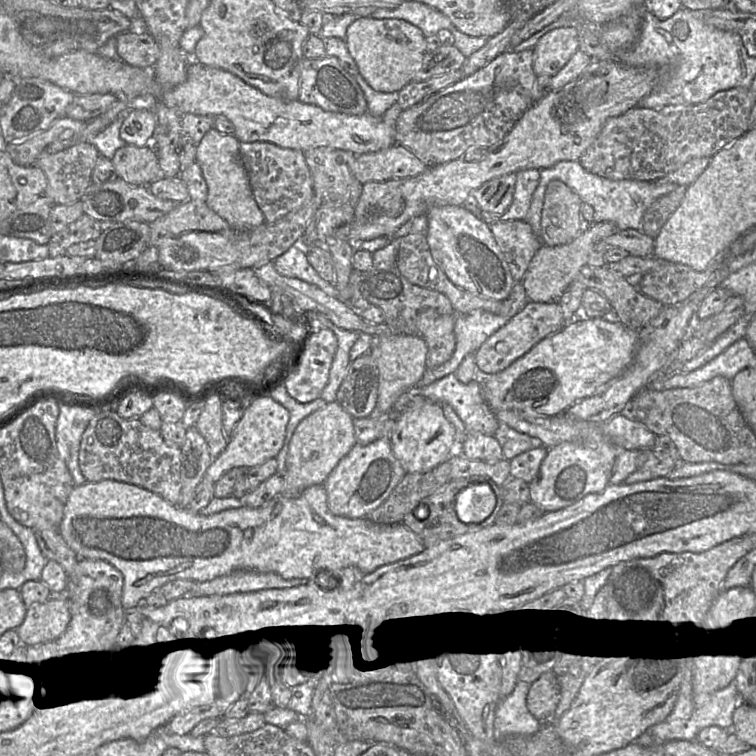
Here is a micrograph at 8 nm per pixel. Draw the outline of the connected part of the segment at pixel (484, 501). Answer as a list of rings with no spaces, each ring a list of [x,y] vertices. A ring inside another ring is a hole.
[[[473,482],[457,494],[454,509],[461,522],[479,524],[492,515],[496,496],[490,488],[490,482]]]

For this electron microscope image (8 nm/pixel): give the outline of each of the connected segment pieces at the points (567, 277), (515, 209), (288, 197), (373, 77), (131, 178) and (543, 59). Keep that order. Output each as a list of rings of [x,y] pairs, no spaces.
[[[611,222],[592,223],[583,228],[580,234],[570,243],[560,246],[542,245],[533,256],[528,269],[521,281],[530,302],[554,303],[573,283],[581,268],[587,264],[593,246],[617,231]]]
[[[524,169],[516,173],[516,182],[513,200],[509,208],[502,214],[482,211],[481,219],[488,225],[498,221],[524,220],[532,199],[532,195],[538,186],[540,171],[538,169]]]
[[[240,142],[239,152],[250,186],[266,223],[274,223],[303,205],[313,195],[313,180],[304,152],[279,147],[271,142]]]
[[[358,17],[348,27],[345,42],[366,82],[378,92],[392,93],[399,92],[420,70],[426,53],[425,38],[419,28],[405,20]]]
[[[153,144],[138,147],[126,145],[117,149],[112,158],[120,178],[132,185],[148,186],[162,177],[159,159]]]
[[[559,27],[544,34],[532,48],[533,71],[538,75],[555,75],[578,50],[578,31]]]

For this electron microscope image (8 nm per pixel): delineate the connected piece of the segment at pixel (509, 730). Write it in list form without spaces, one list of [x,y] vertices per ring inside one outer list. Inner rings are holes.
[[[518,681],[508,696],[501,698],[494,717],[494,738],[503,740],[509,736],[532,736],[541,723],[527,709],[526,697],[530,684]]]

